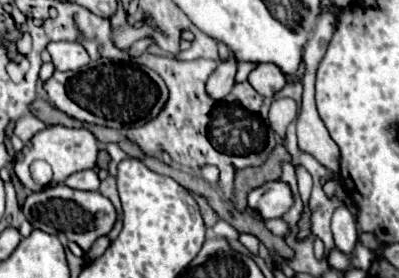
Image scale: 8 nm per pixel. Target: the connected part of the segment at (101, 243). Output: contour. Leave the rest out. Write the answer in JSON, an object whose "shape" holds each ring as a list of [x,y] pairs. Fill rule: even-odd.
{"shape":[[[101,236],[101,238],[97,238],[95,244],[93,244],[93,248],[91,248],[89,252],[85,252],[85,260],[89,262],[89,260],[101,256],[101,254],[107,250],[107,246],[109,246],[109,236]]]}

